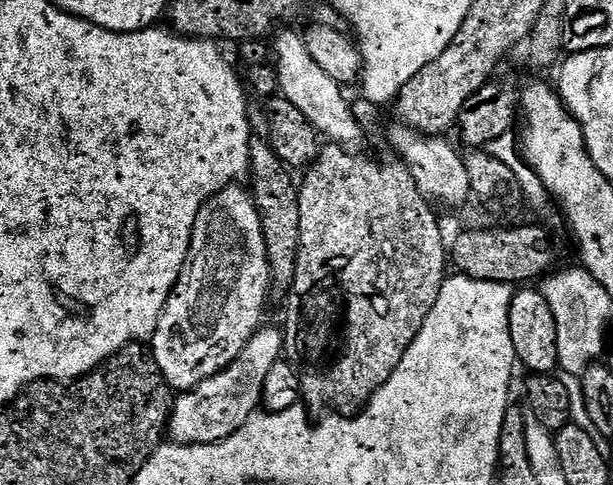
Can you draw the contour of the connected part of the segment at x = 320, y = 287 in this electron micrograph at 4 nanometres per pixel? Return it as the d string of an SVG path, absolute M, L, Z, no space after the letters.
M330 143L319 152L309 166L306 178L301 179L299 188L300 203L300 241L299 255L296 263L295 281L292 283L286 305L286 325L284 324L284 357L300 379L301 400L311 410L345 411L354 415L366 408L372 395L394 373L394 368L404 359L408 347L416 339L420 327L424 327L424 319L432 311L432 303L436 303L436 295L440 295L440 287L448 267L448 241L442 238L442 225L433 213L431 202L418 190L412 179L410 170L401 163L395 165L377 165L374 161L365 161L362 157L350 153L349 148L337 143Z

